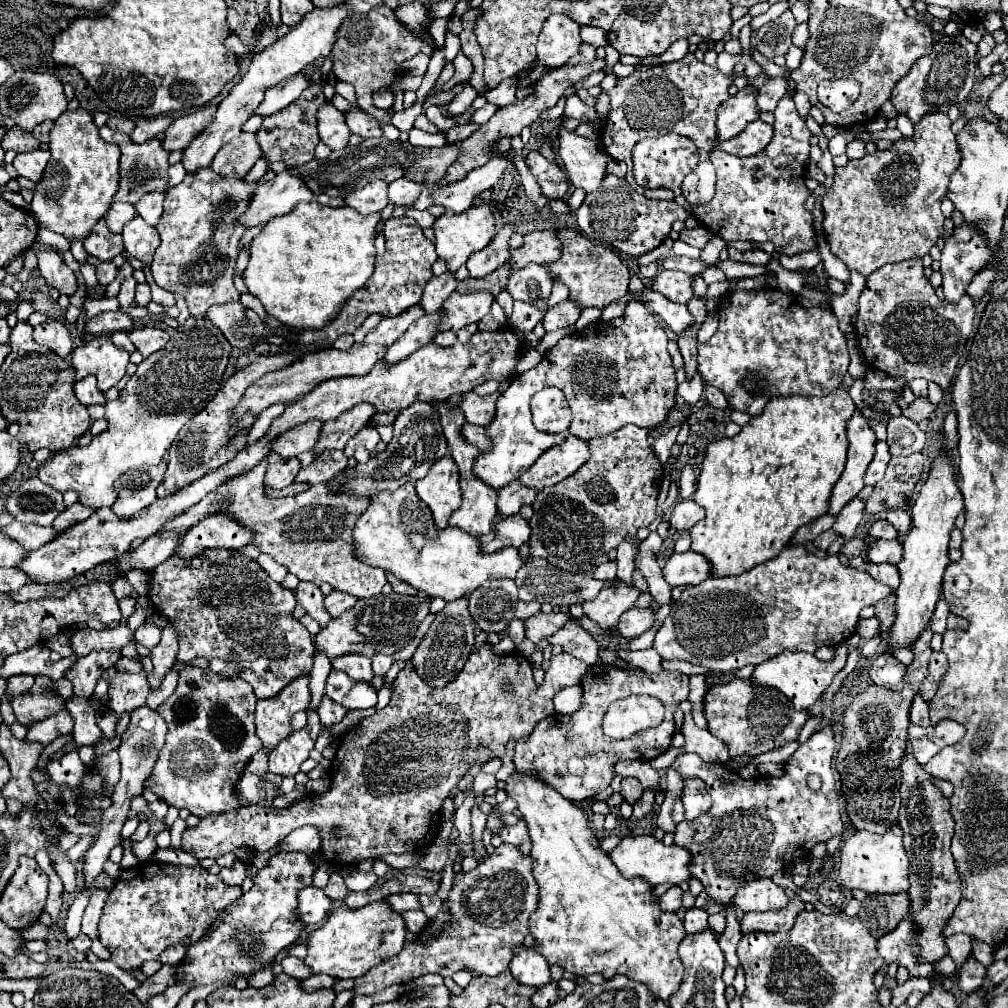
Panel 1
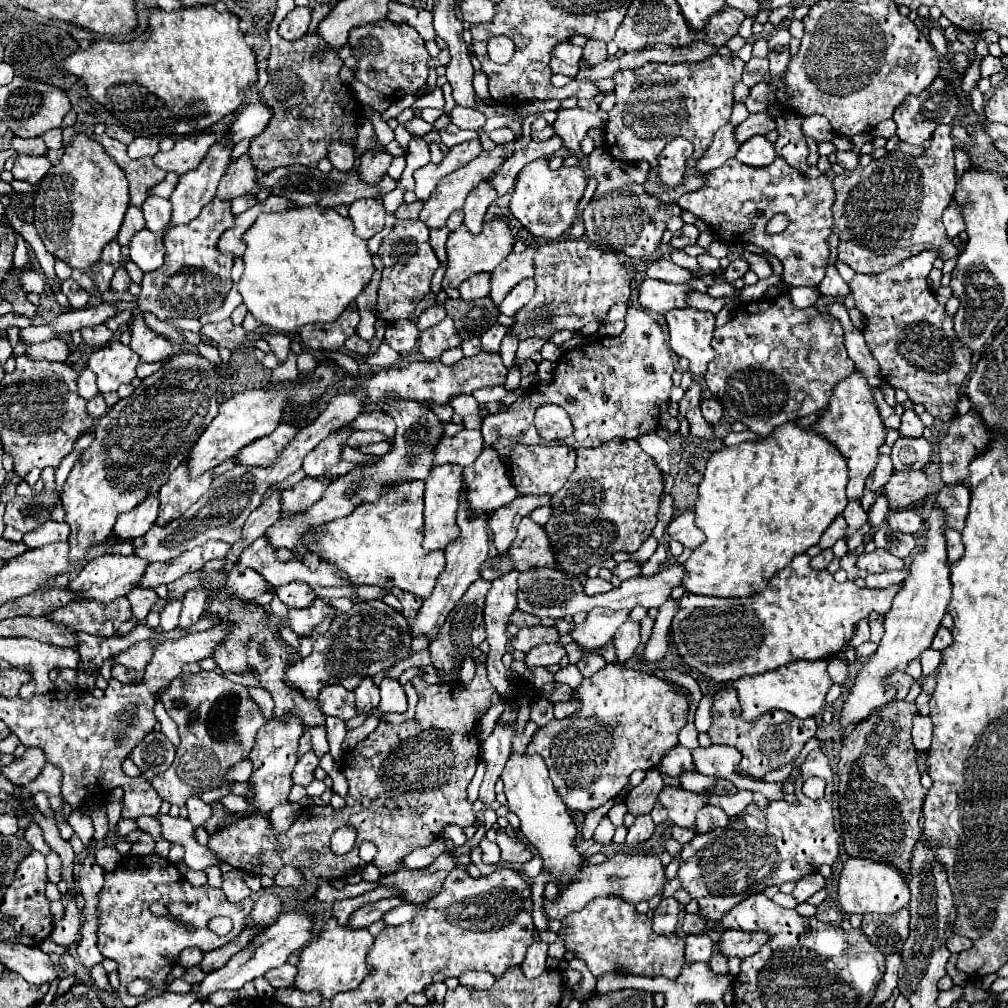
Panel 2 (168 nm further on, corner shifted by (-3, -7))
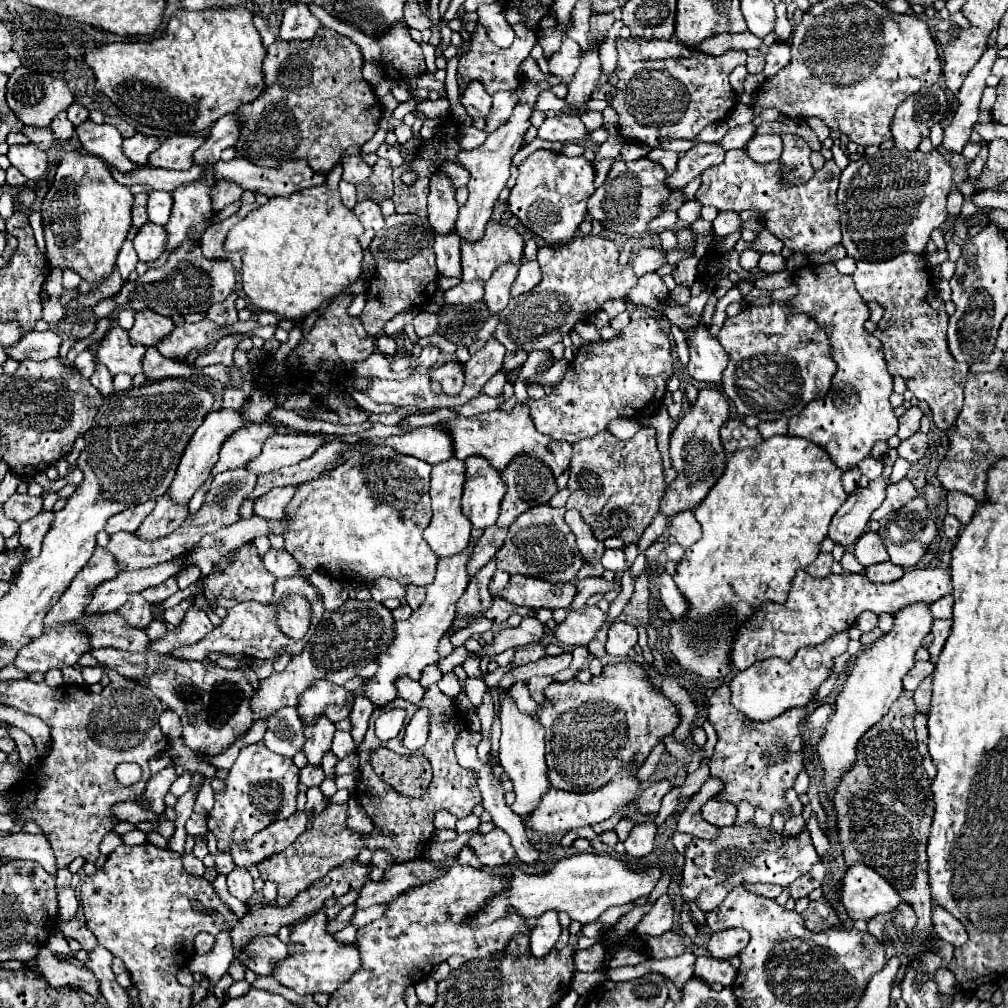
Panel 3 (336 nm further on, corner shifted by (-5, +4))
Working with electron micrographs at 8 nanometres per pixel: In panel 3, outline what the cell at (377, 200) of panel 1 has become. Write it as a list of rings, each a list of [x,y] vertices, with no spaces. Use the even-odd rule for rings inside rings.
[[[362,200],[356,204],[354,214],[358,216],[358,220],[364,226],[364,234],[360,236],[358,242],[362,244],[362,248],[368,248],[368,244],[372,242],[376,232],[384,226],[384,216],[380,212],[380,204],[374,200]]]

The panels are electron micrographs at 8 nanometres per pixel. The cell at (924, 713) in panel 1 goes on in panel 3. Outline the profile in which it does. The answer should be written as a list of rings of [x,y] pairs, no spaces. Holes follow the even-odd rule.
[[[916,714],[916,718],[914,718],[916,740],[918,740],[918,750],[924,756],[928,754],[928,746],[926,746],[926,742],[928,742],[928,726],[926,726],[926,722],[928,722],[928,716],[926,714]]]

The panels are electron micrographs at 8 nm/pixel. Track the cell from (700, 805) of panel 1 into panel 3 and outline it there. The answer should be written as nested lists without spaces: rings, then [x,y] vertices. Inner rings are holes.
[[[710,798],[702,806],[702,818],[714,826],[732,826],[736,820],[736,806],[718,798]]]

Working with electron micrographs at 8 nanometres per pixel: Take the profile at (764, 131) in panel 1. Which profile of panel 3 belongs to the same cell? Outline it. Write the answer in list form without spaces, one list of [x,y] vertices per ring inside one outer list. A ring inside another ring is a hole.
[[[754,134],[746,144],[746,154],[754,162],[774,162],[782,154],[782,138],[778,134]]]

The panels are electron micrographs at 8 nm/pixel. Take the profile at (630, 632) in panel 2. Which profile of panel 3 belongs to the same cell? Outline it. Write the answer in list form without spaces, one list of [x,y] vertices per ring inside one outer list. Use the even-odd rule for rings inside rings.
[[[616,622],[608,630],[608,642],[606,642],[606,652],[612,656],[626,658],[630,648],[634,648],[638,642],[638,632],[632,624]]]

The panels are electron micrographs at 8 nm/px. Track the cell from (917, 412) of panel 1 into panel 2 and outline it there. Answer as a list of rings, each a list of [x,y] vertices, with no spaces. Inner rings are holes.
[[[912,409],[904,411],[902,425],[898,429],[900,437],[922,437],[922,431],[924,431],[924,423],[920,421],[920,417]]]

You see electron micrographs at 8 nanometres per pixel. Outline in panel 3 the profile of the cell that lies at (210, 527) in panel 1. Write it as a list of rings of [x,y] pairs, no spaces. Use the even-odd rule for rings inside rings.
[[[172,558],[168,562],[142,568],[142,570],[126,570],[116,578],[102,582],[98,590],[94,590],[94,598],[90,606],[86,606],[86,614],[94,612],[114,612],[118,610],[134,592],[142,592],[144,588],[156,586],[172,576],[176,576],[186,566],[184,558]]]

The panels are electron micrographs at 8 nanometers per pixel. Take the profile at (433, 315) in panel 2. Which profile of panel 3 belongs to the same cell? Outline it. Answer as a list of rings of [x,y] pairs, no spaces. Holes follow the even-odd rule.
[[[420,312],[414,318],[414,332],[422,338],[422,336],[432,336],[436,332],[438,326],[438,314],[436,312]]]

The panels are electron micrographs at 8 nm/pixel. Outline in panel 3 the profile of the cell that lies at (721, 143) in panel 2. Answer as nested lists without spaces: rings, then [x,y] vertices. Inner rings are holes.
[[[698,142],[692,150],[688,150],[676,166],[676,172],[668,176],[666,184],[672,190],[682,190],[692,178],[700,176],[702,170],[720,164],[726,150],[720,146],[720,142]]]

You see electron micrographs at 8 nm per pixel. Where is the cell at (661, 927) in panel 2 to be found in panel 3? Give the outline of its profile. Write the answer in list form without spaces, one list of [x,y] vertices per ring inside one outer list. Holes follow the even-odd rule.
[[[664,894],[654,902],[652,910],[642,918],[642,922],[636,924],[636,932],[656,936],[656,934],[664,934],[666,930],[670,930],[672,924],[674,924],[672,898],[668,894]]]

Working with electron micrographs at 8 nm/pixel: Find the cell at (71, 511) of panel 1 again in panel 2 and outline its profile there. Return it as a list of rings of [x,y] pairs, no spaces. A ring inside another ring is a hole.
[[[46,521],[44,525],[40,525],[40,529],[34,529],[32,533],[26,533],[24,543],[28,545],[28,549],[42,547],[42,545],[48,545],[48,543],[66,541],[68,533],[70,533],[68,525],[56,523],[56,521]]]

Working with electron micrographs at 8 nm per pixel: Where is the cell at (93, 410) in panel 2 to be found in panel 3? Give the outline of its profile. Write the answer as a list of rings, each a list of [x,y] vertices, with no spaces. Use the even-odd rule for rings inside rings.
[[[96,360],[96,372],[92,374],[90,382],[100,390],[102,396],[110,396],[112,390],[114,390],[114,388],[112,388],[112,376],[110,376],[110,372],[106,370],[106,366],[98,364],[98,360]]]

